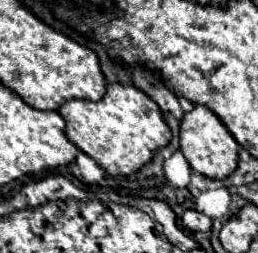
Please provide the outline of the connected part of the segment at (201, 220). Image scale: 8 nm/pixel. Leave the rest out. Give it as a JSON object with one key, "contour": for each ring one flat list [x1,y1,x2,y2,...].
{"contour":[[190,209,190,211,186,211,184,215,182,215,182,225,186,227,186,229,190,229,190,231,210,231,212,229,212,219,210,217,206,217,206,215,202,215,200,211,194,211,194,209]]}

